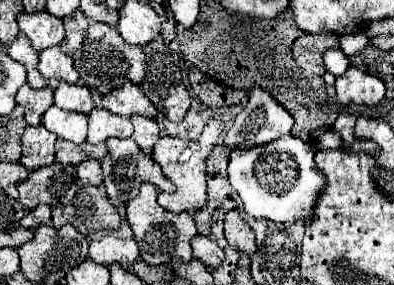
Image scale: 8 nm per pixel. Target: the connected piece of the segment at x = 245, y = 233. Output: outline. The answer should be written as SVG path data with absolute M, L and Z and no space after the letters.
M230 210L224 216L224 236L232 248L242 252L256 252L254 244L254 230L246 224L238 210Z

